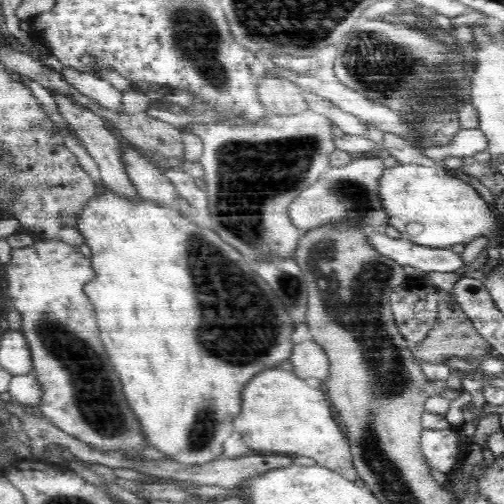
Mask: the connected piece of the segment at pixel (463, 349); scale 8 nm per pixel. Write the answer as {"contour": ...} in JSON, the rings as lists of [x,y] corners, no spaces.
{"contour":[[[439,289],[437,291],[438,314],[435,326],[427,332],[426,338],[416,347],[413,356],[419,358],[419,362],[432,362],[434,364],[448,364],[448,358],[460,358],[460,360],[469,360],[474,364],[484,358],[486,354],[492,353],[492,345],[484,340],[480,334],[472,327],[471,320],[461,309],[454,294]]]}

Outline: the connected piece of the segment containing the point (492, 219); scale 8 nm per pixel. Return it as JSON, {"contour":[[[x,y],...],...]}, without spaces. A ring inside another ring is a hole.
{"contour":[[[398,164],[394,168],[386,168],[379,179],[379,194],[382,205],[389,216],[389,224],[401,232],[404,239],[422,246],[452,247],[454,244],[468,244],[478,236],[487,236],[490,245],[499,239],[497,212],[493,212],[478,191],[468,183],[445,173],[439,168],[428,168],[420,164]]]}

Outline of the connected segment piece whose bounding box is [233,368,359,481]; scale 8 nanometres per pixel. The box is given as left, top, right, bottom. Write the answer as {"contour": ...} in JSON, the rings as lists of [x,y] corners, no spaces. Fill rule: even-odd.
{"contour":[[[278,368],[263,370],[244,388],[240,416],[234,418],[234,430],[242,434],[246,446],[254,452],[276,452],[276,454],[298,454],[308,456],[316,465],[328,467],[355,481],[359,478],[350,454],[350,443],[340,426],[336,424],[331,403],[324,392],[310,388],[304,380],[292,372]]]}

